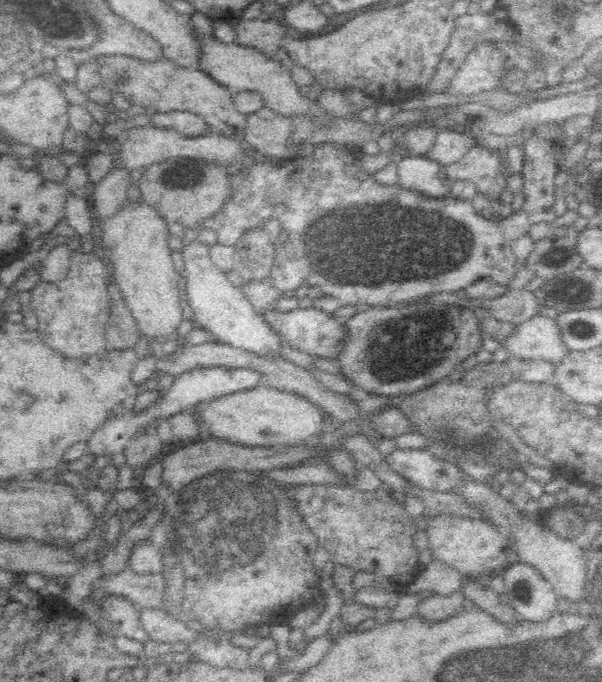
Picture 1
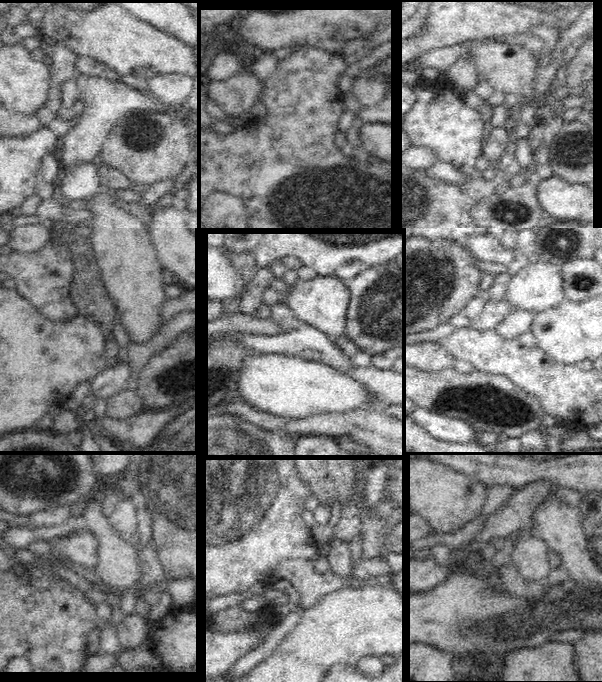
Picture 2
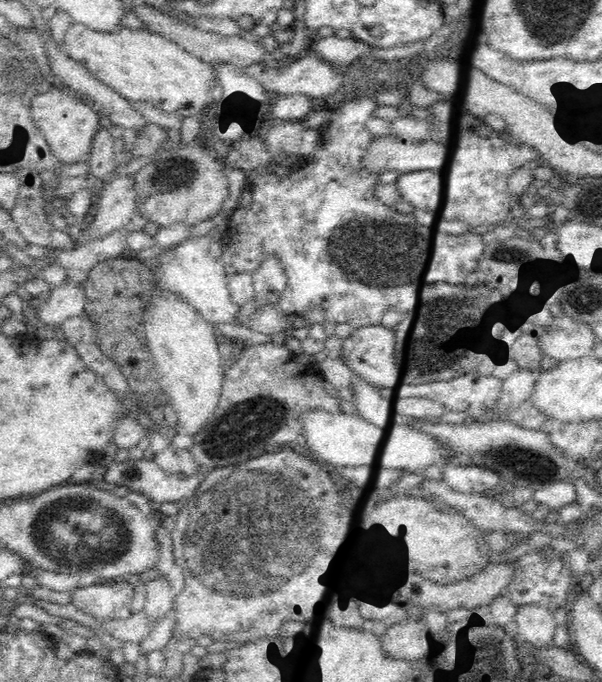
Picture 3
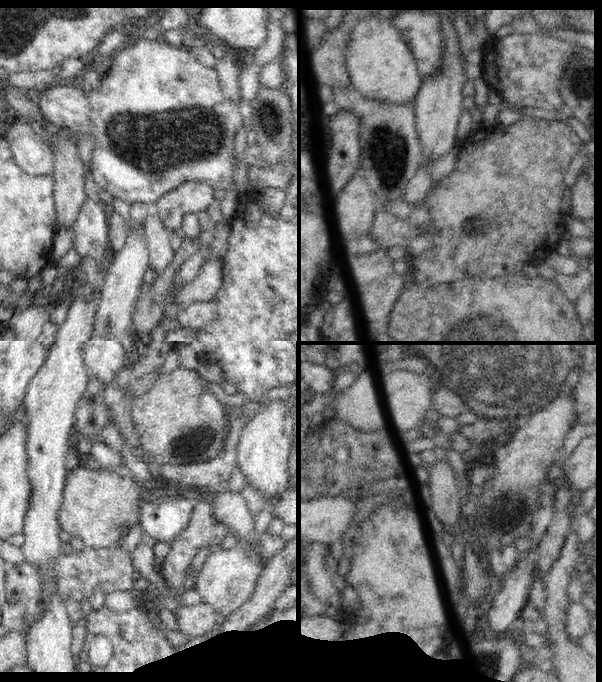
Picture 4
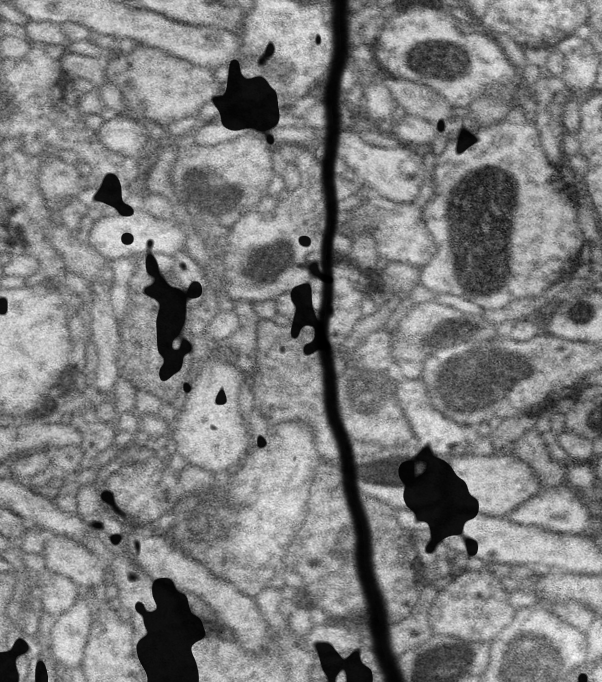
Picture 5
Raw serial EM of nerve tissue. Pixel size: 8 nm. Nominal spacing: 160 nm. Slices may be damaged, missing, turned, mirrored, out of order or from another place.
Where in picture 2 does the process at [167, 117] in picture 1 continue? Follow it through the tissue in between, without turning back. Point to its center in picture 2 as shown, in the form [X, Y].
[174, 89]

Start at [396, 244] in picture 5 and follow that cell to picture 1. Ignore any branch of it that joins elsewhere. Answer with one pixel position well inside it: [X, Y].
[421, 174]

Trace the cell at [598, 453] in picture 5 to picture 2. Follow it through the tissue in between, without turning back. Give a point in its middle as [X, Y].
[537, 287]

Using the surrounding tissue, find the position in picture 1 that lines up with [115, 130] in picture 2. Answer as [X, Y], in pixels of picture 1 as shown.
[146, 171]

